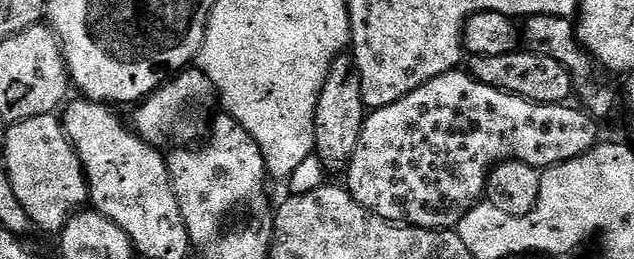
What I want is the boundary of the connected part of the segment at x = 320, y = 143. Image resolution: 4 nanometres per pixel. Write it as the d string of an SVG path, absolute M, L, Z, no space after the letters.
M342 52L331 64L327 80L321 89L315 112L315 157L322 167L333 174L348 171L349 162L355 156L355 148L361 139L365 127L367 107L363 100L363 84L361 73L357 67L357 59L352 53Z

